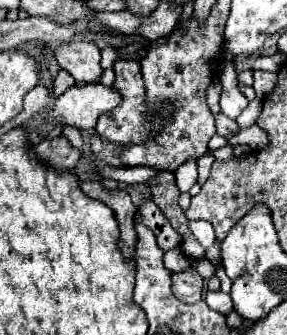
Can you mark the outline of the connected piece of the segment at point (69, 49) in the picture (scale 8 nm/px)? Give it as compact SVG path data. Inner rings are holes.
M70 42L60 44L56 48L48 48L48 44L38 44L44 52L52 54L62 70L66 70L76 82L96 84L102 68L100 68L100 50L94 42Z

